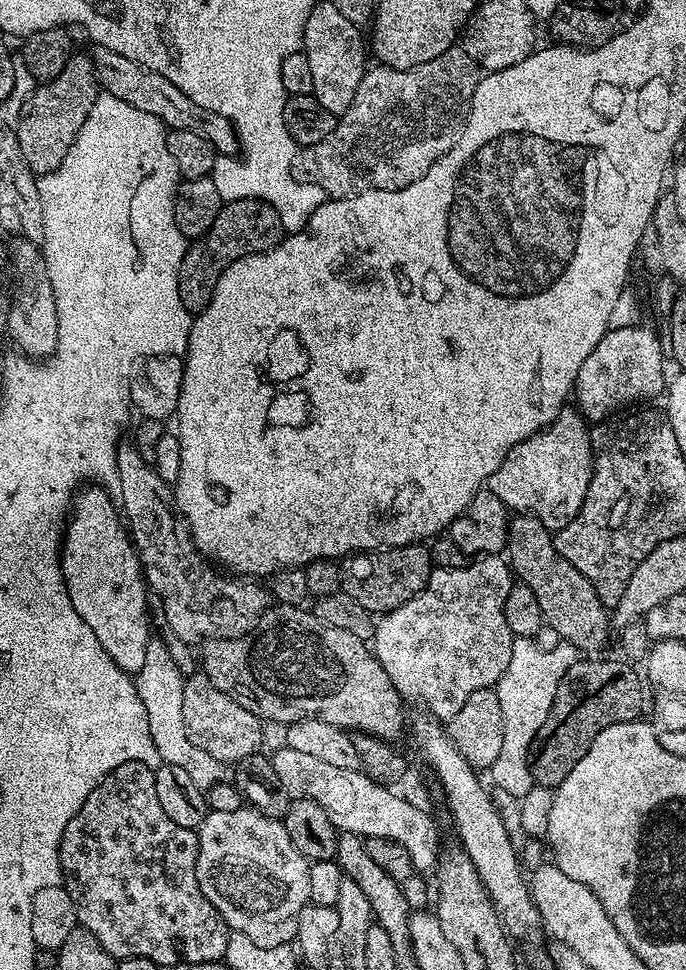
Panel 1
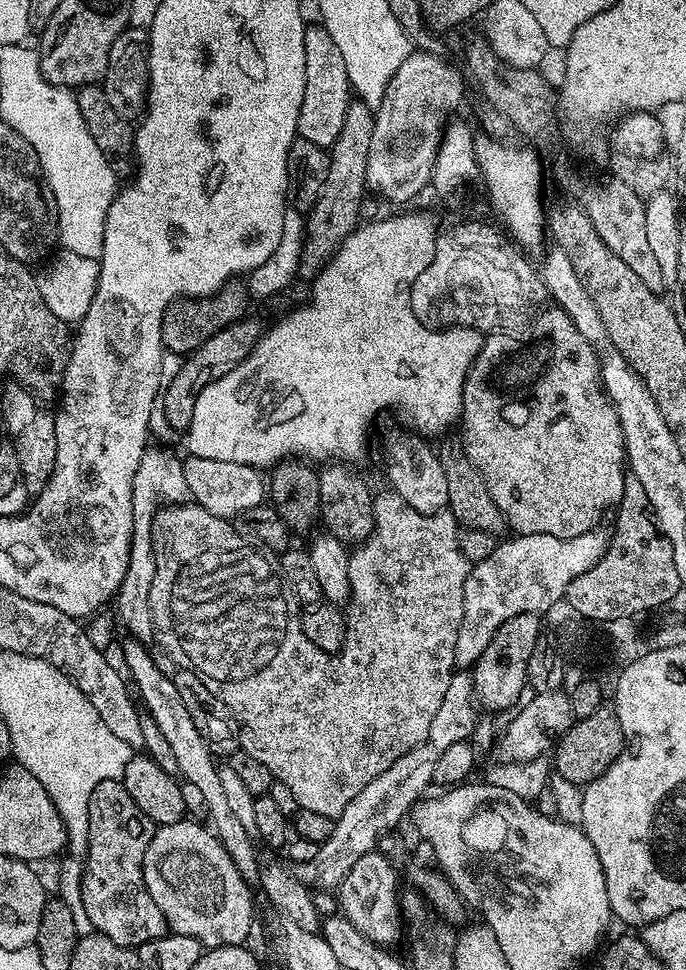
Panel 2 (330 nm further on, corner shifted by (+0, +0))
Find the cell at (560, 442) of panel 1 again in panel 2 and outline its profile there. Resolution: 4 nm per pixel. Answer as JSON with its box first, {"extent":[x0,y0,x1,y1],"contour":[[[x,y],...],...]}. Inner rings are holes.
{"extent":[462,306,626,538],"contour":[[[558,306],[545,307],[537,311],[534,319],[523,329],[524,337],[517,344],[511,344],[504,334],[496,334],[483,341],[479,354],[474,358],[470,370],[464,379],[464,393],[462,394],[462,439],[464,449],[470,462],[482,474],[486,486],[490,490],[490,498],[502,510],[507,527],[513,528],[513,533],[525,536],[526,534],[554,534],[554,538],[578,538],[578,534],[586,534],[597,527],[596,524],[603,518],[604,512],[611,513],[619,505],[624,489],[626,475],[626,457],[624,454],[624,435],[616,407],[609,400],[604,385],[600,383],[600,369],[598,367],[598,353],[582,334],[570,322],[570,318]]]}

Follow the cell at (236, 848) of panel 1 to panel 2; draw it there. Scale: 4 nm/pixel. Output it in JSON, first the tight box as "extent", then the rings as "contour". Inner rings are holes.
{"extent":[144,818,252,949],"contour":[[[191,818],[159,825],[144,855],[144,885],[175,935],[194,938],[205,949],[231,944],[243,945],[247,941],[244,939],[252,932],[252,894],[248,890],[250,886],[240,876],[230,854],[222,847],[219,839],[209,829],[208,832]]]}

